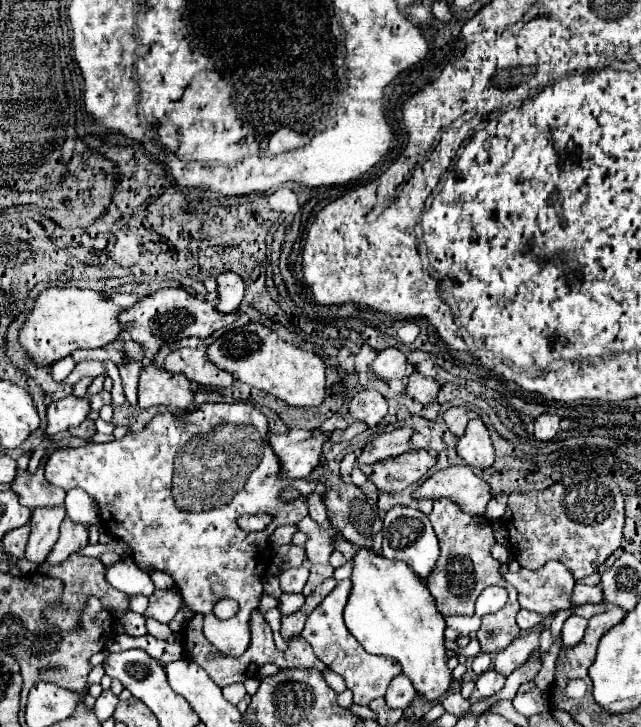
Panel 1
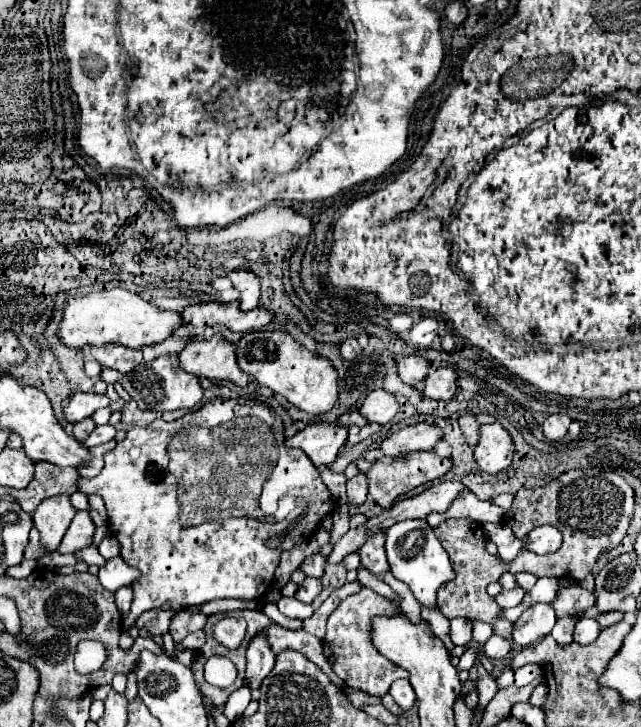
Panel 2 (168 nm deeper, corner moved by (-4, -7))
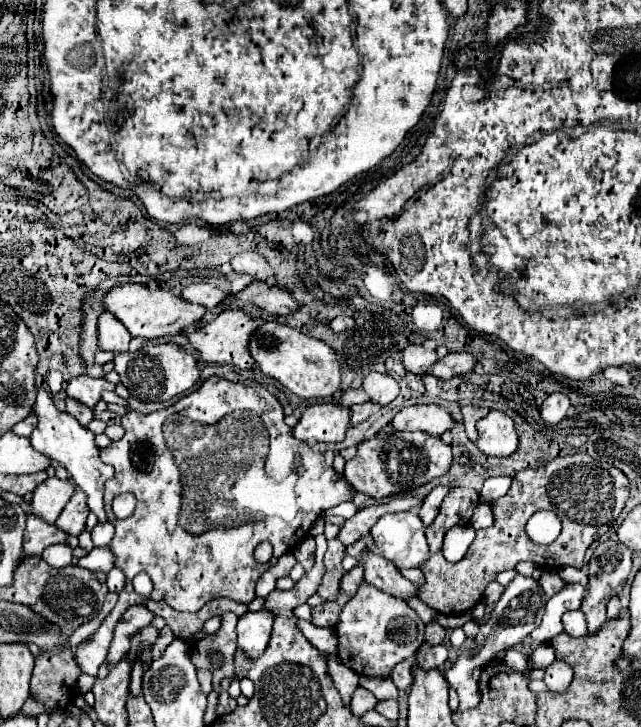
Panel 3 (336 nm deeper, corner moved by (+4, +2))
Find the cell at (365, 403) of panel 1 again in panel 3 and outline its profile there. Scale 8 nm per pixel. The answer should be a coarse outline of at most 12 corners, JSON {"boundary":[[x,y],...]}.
{"boundary":[[372,372],[364,392],[374,404],[390,404],[398,396],[398,382]]}

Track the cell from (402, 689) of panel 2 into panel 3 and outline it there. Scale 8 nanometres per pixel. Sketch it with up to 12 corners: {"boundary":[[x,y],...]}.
{"boundary":[[404,660],[392,670],[390,678],[398,690],[412,684],[412,660]]}

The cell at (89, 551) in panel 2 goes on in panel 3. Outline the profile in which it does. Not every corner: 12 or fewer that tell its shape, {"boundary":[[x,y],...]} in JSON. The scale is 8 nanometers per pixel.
{"boundary":[[28,514],[24,556],[38,556],[52,544],[66,544],[54,524]]}

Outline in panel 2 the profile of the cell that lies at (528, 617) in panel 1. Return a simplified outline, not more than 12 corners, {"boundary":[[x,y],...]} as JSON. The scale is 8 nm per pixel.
{"boundary":[[548,603],[530,605],[512,623],[518,649],[536,645],[556,623]]}

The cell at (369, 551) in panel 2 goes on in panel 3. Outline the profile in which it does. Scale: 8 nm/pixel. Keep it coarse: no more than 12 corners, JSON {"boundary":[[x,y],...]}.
{"boundary":[[372,548],[358,562],[364,580],[406,598],[416,594],[400,570]]}

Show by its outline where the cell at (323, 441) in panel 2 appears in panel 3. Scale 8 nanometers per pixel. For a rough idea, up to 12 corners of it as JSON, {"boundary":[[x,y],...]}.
{"boundary":[[306,408],[292,434],[308,444],[342,442],[350,408]]}

